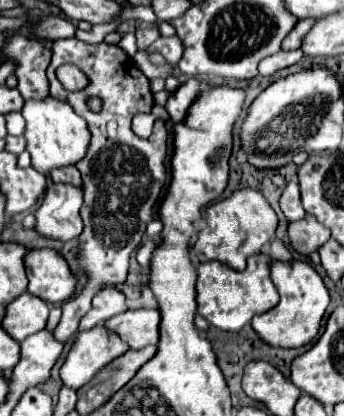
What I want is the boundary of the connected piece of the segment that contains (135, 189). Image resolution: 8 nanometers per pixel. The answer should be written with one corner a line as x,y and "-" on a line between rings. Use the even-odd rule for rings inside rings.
67,38
67,40
55,40
53,46
51,46
51,52
53,52
53,58
51,58
51,64
47,68
47,78
49,78
49,84
51,84
51,94
53,98
57,100
65,100
73,106
73,110
87,120
89,124
89,130
91,130
91,144
89,144
89,150
85,154
85,158
77,164
81,176
83,176
83,192
85,192
85,202
81,206
81,218
83,218
83,232
79,236
79,262
81,262
81,268
83,268
83,274
87,276
87,284
79,290
79,294
73,298
73,300
65,300
61,306
63,306
63,316
61,316
61,322
57,324
55,328
55,338
61,340
61,342
67,342
75,332
77,332
77,326
79,326
79,320
89,312
89,306
91,306
91,298
105,286
117,286
117,284
123,284
127,280
127,268
129,268
129,256
133,250
137,250
137,246
141,246
141,240
143,240
143,234
145,234
145,228
147,224
155,218
153,216
153,210
155,210
155,204
167,184
167,170
165,170
165,156
167,156
167,128
165,128
165,122
163,120
155,120
155,126
153,126
153,134
149,138
139,138
133,130
131,130
131,120
135,114
139,112
151,112
153,108
153,94
151,94
151,88
149,88
149,80
143,76
143,72
135,66
133,58
127,56
119,46
113,46
113,44
107,44
107,42
101,42
101,44
87,44
79,38
-
61,64
75,64
89,80
89,84
79,90
79,92
71,92
71,90
65,90
61,86
61,82
57,82
57,76
55,76
55,70
61,66
-
89,96
99,96
103,100
103,110
97,114
97,112
91,112
87,106
85,106
85,98

